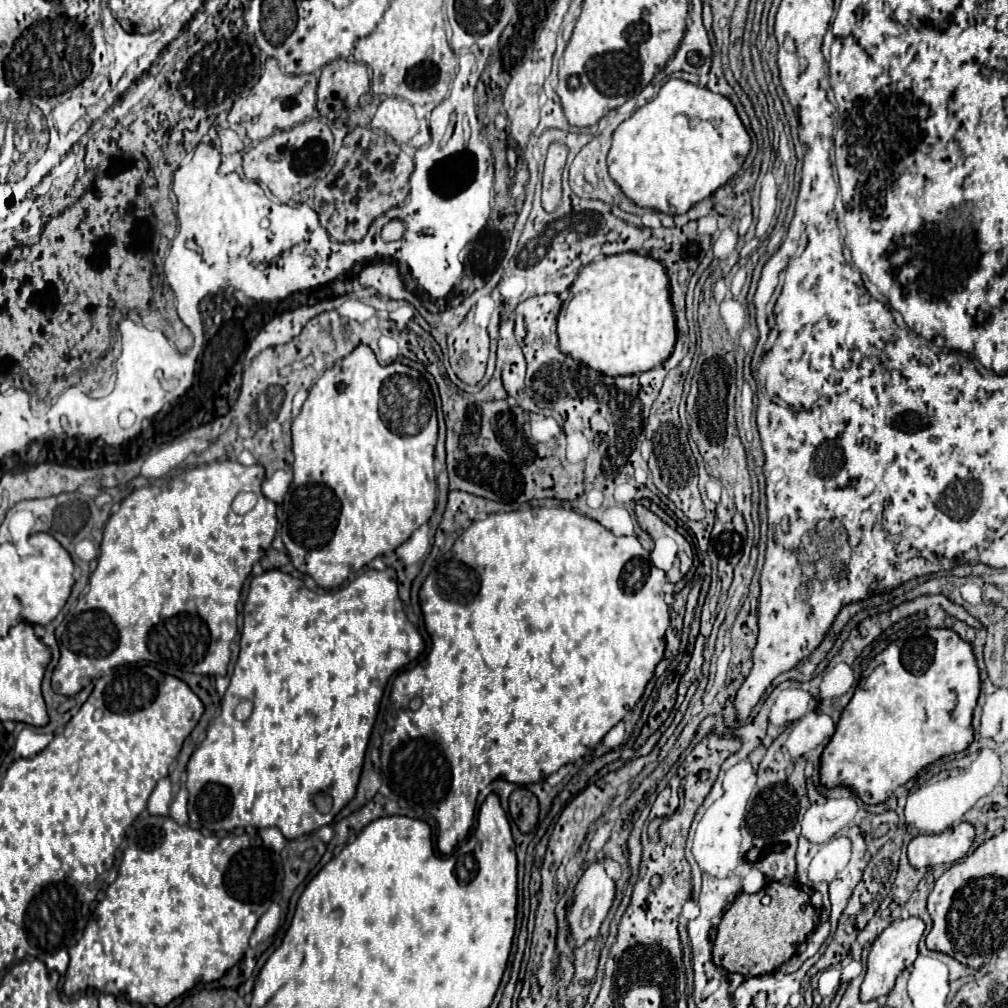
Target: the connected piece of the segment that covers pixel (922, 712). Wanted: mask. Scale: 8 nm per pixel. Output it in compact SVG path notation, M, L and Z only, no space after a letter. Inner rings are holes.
M929 628L917 636L911 636L907 640L897 640L897 642L891 642L881 654L877 654L871 664L863 670L861 678L859 678L859 684L855 688L855 694L853 698L849 700L849 704L845 706L843 714L841 714L841 720L837 724L837 730L833 734L833 738L829 740L829 744L825 746L823 754L821 754L821 770L819 770L819 780L823 786L827 788L835 788L835 786L847 786L851 788L851 792L855 792L865 804L881 804L885 802L899 786L907 784L919 770L923 770L925 766L937 762L939 758L947 756L947 754L955 754L955 752L961 752L965 750L971 742L973 742L973 728L971 728L971 714L973 714L973 708L977 704L977 696L979 696L979 690L981 690L981 680L979 680L979 668L977 668L977 662L975 662L975 656L973 656L973 650L971 650L971 644L961 640L953 630L947 630L947 628Z

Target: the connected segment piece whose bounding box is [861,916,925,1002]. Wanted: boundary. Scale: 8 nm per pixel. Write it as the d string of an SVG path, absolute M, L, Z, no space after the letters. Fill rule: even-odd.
M909 916L909 918L899 918L899 920L891 922L879 934L879 938L873 942L869 958L867 958L867 974L865 974L865 980L861 984L861 1000L863 1002L875 1000L875 998L891 992L891 988L895 986L897 976L907 966L911 966L913 960L917 958L917 944L919 944L919 938L923 936L923 932L925 932L923 920L917 918L917 916Z

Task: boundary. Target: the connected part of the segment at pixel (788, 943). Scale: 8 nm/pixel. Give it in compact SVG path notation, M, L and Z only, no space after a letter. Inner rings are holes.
M771 882L757 894L741 892L733 906L723 914L717 926L717 938L713 942L715 966L743 976L761 976L775 972L797 950L797 946L813 930L813 910L809 910L809 894L801 892L793 884ZM769 894L771 904L763 906L761 898Z

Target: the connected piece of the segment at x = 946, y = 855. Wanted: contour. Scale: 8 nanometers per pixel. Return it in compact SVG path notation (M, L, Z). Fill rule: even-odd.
M961 822L947 828L941 834L923 834L909 842L907 856L913 868L927 868L935 864L953 864L969 852L973 844L975 828L969 822Z

